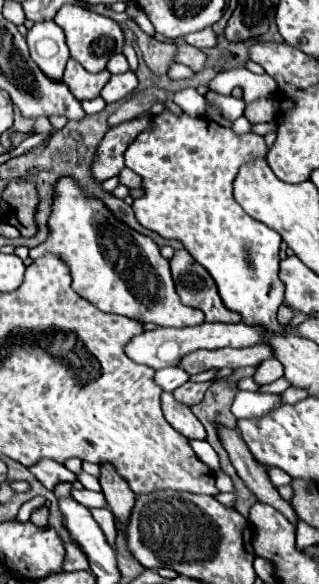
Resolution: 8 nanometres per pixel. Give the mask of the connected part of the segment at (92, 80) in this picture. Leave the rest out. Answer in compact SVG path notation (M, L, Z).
M70 58L68 64L66 64L64 82L68 82L68 88L76 94L76 98L80 98L80 100L92 100L92 98L100 96L100 90L110 80L110 76L112 74L108 70L90 74L76 60Z

